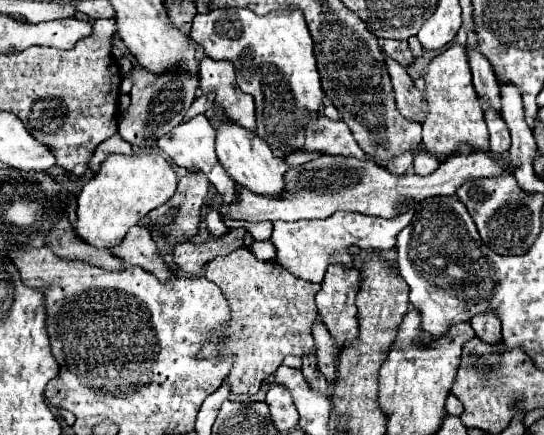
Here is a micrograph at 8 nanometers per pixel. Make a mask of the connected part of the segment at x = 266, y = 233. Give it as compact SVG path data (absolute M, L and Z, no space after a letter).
M222 217L222 221L226 223L226 227L242 227L246 229L256 241L270 241L272 237L272 223L250 223L250 221L238 221L238 219L230 219L230 217Z

